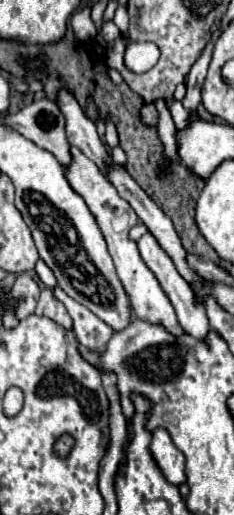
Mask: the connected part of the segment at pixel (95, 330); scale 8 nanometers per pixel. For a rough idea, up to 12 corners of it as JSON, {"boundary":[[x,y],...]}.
{"boundary":[[60,287],[52,293],[64,303],[78,343],[104,351],[114,329]]}

